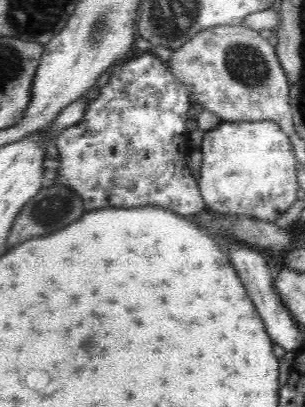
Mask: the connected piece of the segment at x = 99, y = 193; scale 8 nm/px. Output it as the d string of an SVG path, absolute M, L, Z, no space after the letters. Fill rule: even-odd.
M145 52L145 54L141 54L141 56L131 59L123 65L114 65L108 71L110 73L109 81L100 88L97 98L87 104L84 117L77 124L68 126L59 136L55 137L54 143L59 149L59 170L57 170L56 174L48 176L45 185L57 183L68 186L68 188L71 188L81 196L87 210L111 207L133 208L151 206L167 208L184 217L199 214L199 212L206 210L206 204L201 196L198 182L195 181L195 178L191 175L191 171L187 168L188 155L190 154L190 151L185 151L185 146L189 142L189 138L187 137L187 120L190 119L189 108L193 104L193 101L189 98L190 91L188 88L176 78L167 63L151 52Z

